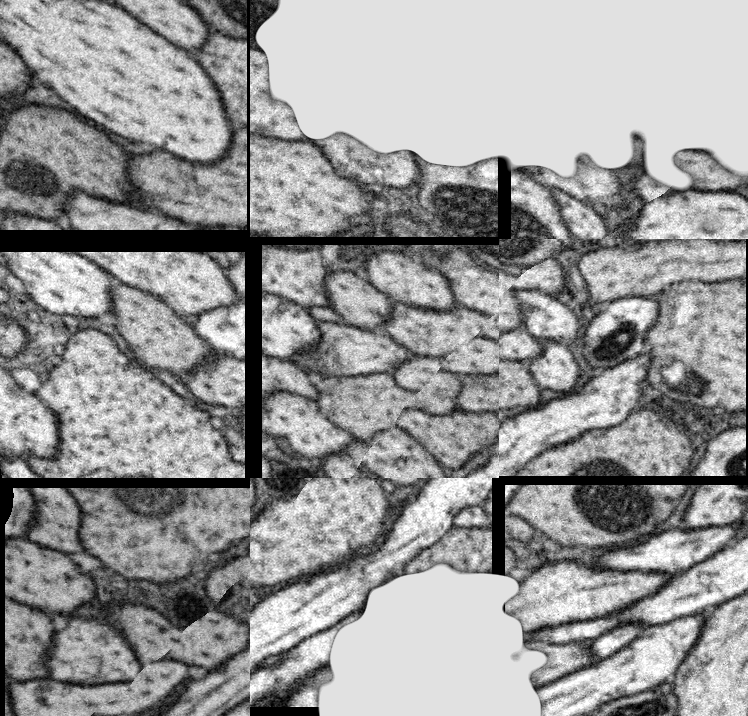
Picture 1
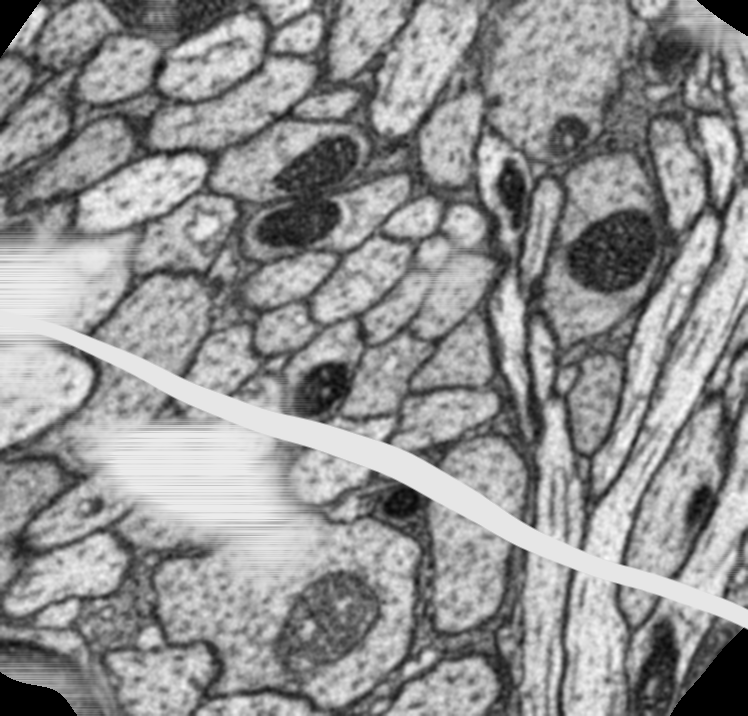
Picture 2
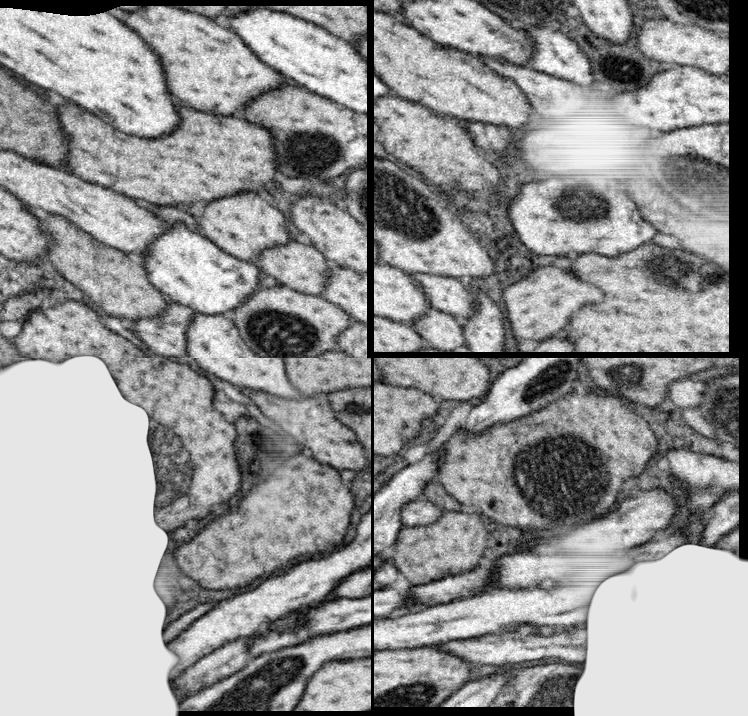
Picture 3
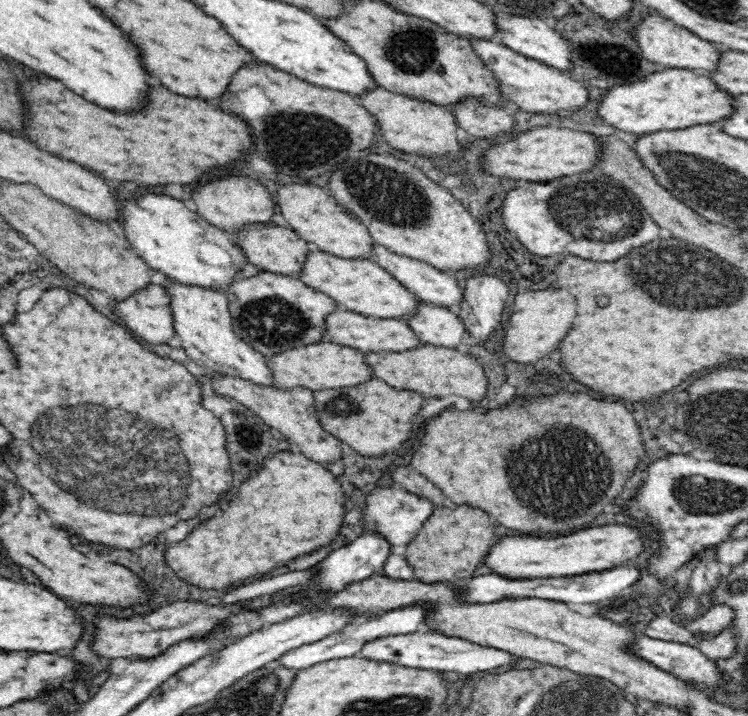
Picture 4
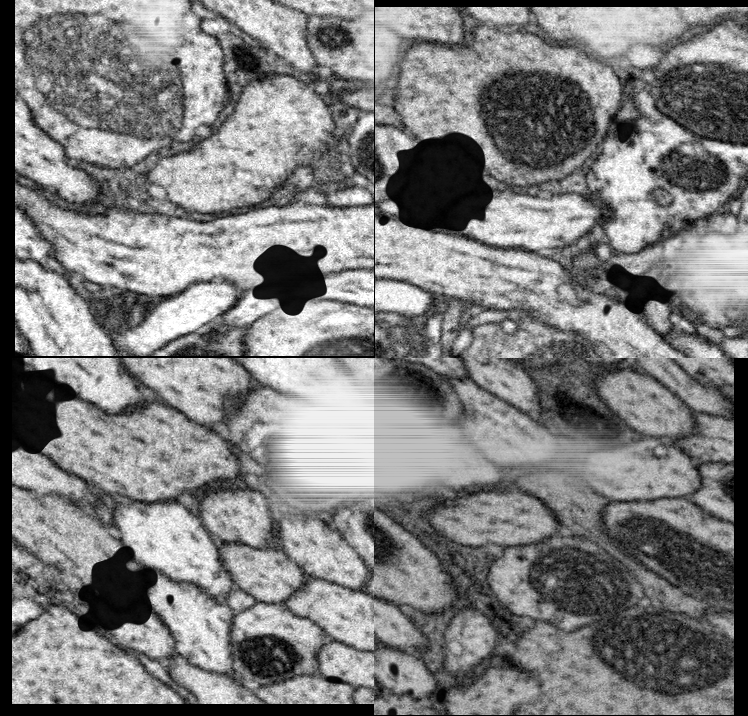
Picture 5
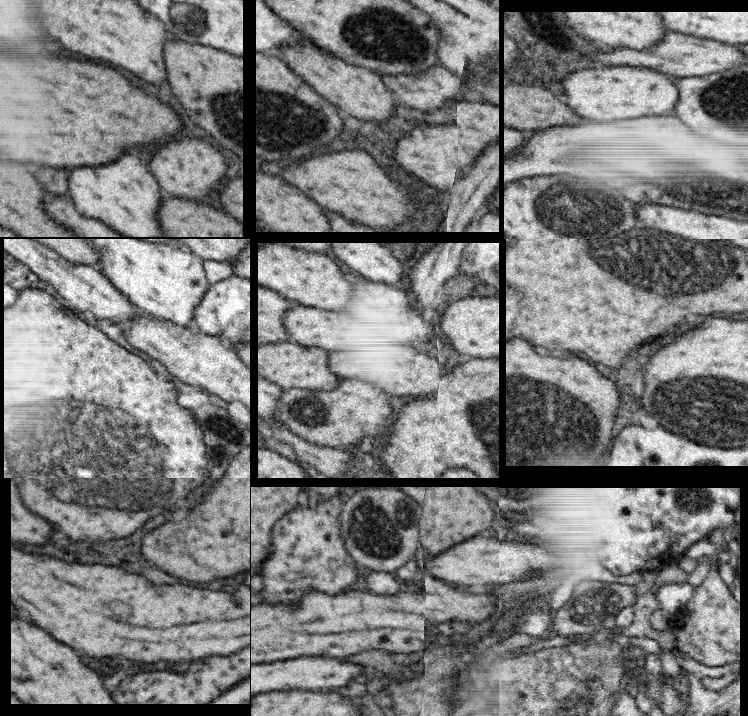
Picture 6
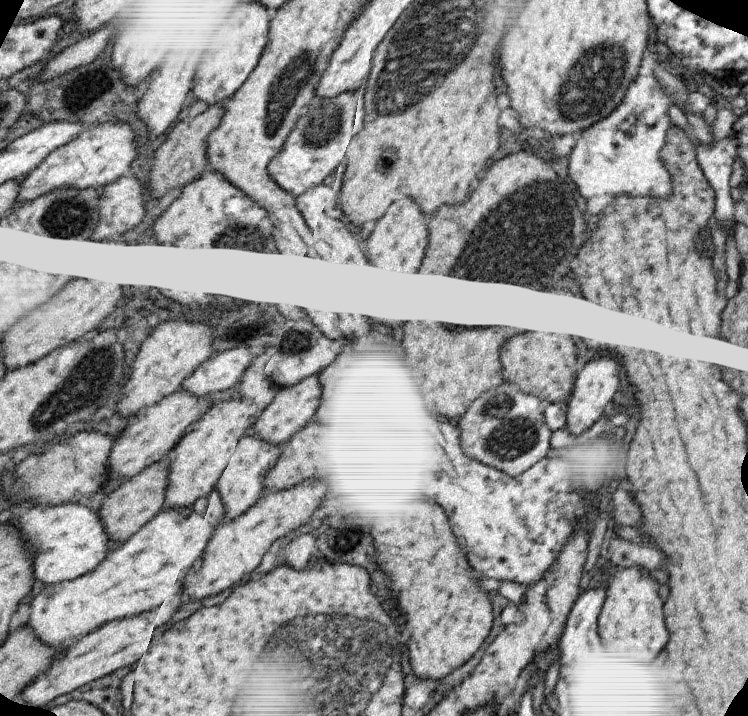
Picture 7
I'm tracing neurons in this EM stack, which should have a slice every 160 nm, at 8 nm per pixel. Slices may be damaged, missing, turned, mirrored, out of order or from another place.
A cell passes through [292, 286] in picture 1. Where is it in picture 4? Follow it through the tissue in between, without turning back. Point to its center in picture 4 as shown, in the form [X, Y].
[229, 202]

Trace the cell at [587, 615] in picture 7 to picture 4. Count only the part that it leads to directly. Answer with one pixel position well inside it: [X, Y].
[434, 652]

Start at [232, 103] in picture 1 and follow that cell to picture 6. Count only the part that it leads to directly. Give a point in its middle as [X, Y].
[88, 12]

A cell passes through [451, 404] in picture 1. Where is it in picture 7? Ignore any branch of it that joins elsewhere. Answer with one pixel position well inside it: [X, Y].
[315, 451]

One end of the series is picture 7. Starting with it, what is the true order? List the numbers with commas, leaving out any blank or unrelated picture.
7, 6, 5, 4, 3, 2, 1

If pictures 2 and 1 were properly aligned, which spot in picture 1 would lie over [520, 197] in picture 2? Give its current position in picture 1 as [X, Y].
[587, 374]

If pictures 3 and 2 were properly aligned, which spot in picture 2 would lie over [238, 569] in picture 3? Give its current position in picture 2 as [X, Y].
[471, 598]

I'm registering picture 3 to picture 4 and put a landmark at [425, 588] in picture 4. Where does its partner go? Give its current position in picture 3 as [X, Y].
[415, 579]

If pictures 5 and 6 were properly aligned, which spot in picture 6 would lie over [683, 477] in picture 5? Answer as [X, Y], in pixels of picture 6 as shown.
[686, 99]

